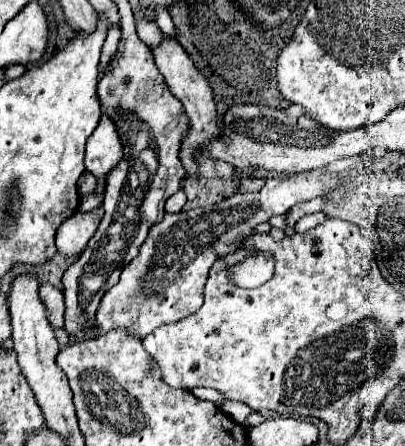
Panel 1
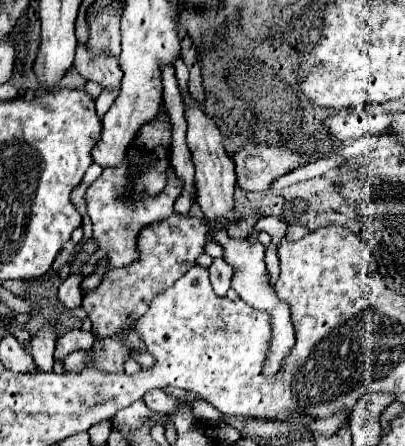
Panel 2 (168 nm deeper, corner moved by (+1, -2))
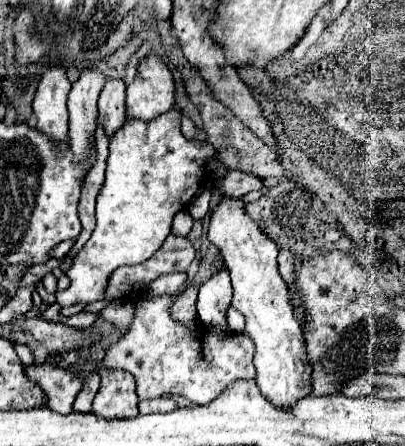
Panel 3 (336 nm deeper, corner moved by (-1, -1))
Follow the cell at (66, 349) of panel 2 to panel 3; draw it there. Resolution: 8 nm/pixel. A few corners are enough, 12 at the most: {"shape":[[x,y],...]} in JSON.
{"shape":[[97,369],[93,413],[107,419],[137,413],[135,379],[125,371]]}

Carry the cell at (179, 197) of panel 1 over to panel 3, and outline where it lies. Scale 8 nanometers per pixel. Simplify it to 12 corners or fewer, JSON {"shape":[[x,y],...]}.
{"shape":[[189,211],[173,219],[173,233],[187,235],[193,227]]}

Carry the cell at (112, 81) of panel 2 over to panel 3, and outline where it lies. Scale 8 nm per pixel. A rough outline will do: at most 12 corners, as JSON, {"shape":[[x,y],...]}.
{"shape":[[109,79],[99,119],[111,137],[125,121],[125,81]]}

